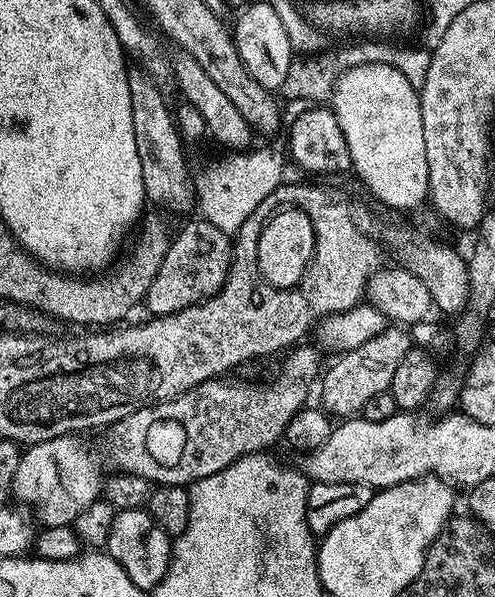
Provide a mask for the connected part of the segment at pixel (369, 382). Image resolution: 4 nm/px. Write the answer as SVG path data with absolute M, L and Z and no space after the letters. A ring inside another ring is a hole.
M389 327L369 342L348 352L341 352L332 369L325 368L320 385L320 401L325 413L336 419L352 419L363 414L366 403L373 395L387 393L392 388L398 363L413 349L411 336L403 328ZM324 381L324 382L323 382Z

